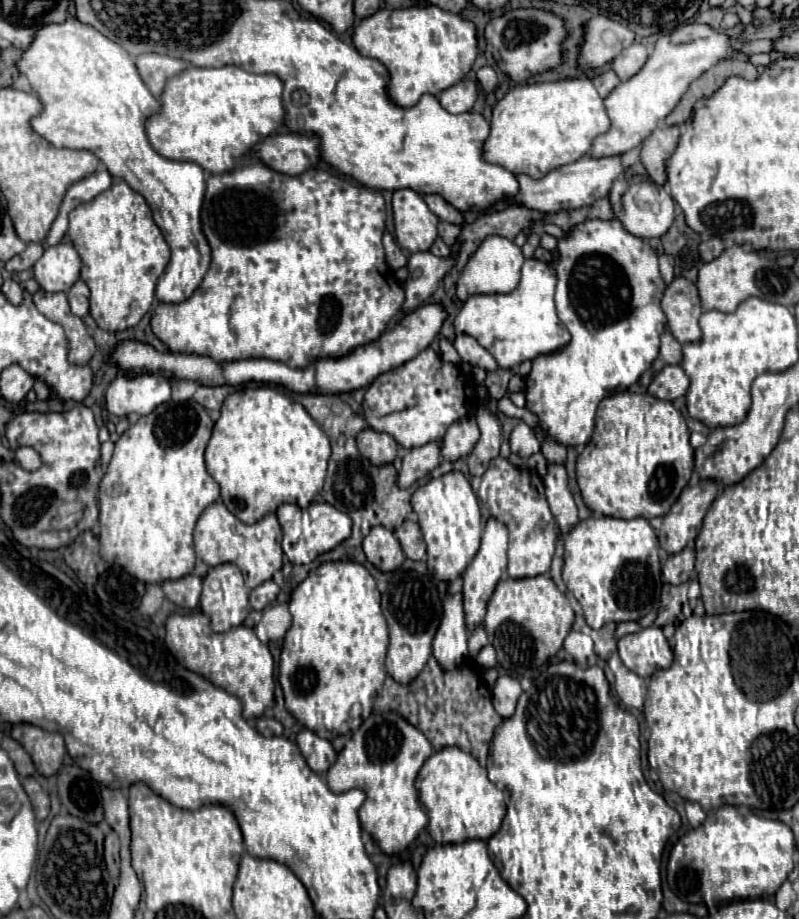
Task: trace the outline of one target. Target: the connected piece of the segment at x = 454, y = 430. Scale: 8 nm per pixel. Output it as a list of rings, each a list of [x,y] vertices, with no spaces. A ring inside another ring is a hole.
[[[475,416],[461,418],[459,422],[453,422],[447,434],[443,436],[443,456],[447,460],[467,456],[477,440],[479,440],[479,426],[475,422]]]

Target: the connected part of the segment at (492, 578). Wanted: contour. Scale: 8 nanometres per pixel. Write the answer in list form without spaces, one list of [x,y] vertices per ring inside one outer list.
[[[489,516],[487,522],[485,522],[483,538],[481,538],[481,548],[479,548],[477,556],[473,558],[473,562],[467,566],[467,570],[463,572],[465,622],[467,622],[469,630],[473,630],[475,626],[479,626],[483,622],[487,602],[489,602],[489,598],[491,598],[497,582],[501,580],[505,568],[507,568],[507,526],[503,526],[503,522],[499,522],[497,518]]]

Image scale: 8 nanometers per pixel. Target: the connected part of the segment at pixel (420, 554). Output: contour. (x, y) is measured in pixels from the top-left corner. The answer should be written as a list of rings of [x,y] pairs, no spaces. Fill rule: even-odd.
[[[405,520],[397,530],[395,530],[397,540],[401,542],[401,548],[409,560],[425,560],[425,542],[423,534],[419,530],[419,524],[413,520]]]

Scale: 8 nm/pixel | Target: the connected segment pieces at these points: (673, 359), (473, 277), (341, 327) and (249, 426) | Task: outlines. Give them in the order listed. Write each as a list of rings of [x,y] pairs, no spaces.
[[[667,330],[667,332],[663,332],[661,352],[659,352],[657,360],[655,360],[653,366],[651,366],[651,372],[657,374],[657,372],[659,372],[663,366],[667,366],[667,364],[679,364],[681,358],[683,358],[683,354],[681,354],[681,344],[679,344],[679,342],[673,338],[673,334]]]
[[[493,234],[491,238],[485,238],[479,250],[469,258],[465,264],[459,280],[457,280],[457,298],[465,302],[473,294],[507,294],[515,290],[521,278],[521,266],[523,266],[523,252],[519,246],[515,246],[509,238]]]
[[[247,162],[231,172],[211,176],[207,180],[207,190],[205,190],[205,200],[201,208],[201,226],[203,234],[209,240],[211,246],[211,264],[207,274],[203,276],[201,286],[193,292],[191,298],[179,302],[179,304],[167,304],[159,302],[153,310],[151,316],[151,328],[155,336],[171,350],[171,352],[181,352],[181,354],[201,354],[201,356],[211,356],[217,362],[233,362],[233,360],[243,360],[243,358],[269,358],[269,360],[279,360],[285,362],[291,368],[305,368],[309,366],[315,358],[327,358],[327,356],[343,356],[357,346],[363,346],[383,334],[387,328],[387,322],[399,312],[403,306],[403,288],[399,286],[397,280],[389,274],[389,266],[385,264],[385,254],[383,254],[383,244],[381,238],[385,234],[385,200],[381,192],[369,192],[367,188],[353,184],[351,180],[343,176],[335,176],[327,170],[305,170],[303,174],[297,176],[285,176],[279,174],[271,168],[267,168],[261,162]]]
[[[261,385],[237,390],[225,398],[221,418],[215,422],[213,438],[205,450],[205,464],[209,474],[221,486],[221,500],[231,510],[231,514],[235,514],[245,524],[255,524],[285,502],[307,508],[315,494],[319,494],[323,488],[329,456],[331,444],[327,442],[327,436],[319,424],[307,414],[307,410],[287,394],[272,386]]]

